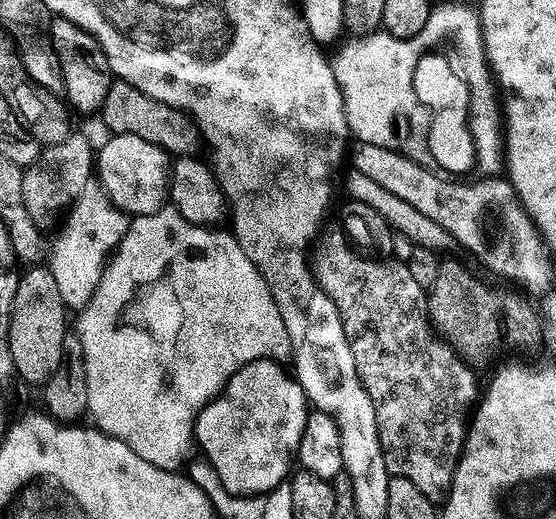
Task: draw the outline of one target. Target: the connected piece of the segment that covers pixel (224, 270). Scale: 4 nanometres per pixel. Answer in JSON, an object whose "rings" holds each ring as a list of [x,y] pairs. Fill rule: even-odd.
{"rings":[[[158,208],[153,214],[138,214],[130,221],[123,240],[113,251],[103,276],[91,296],[87,305],[81,307],[76,315],[77,327],[75,333],[81,341],[83,348],[83,360],[85,361],[85,375],[87,376],[87,404],[89,414],[94,418],[96,429],[110,434],[113,438],[123,440],[143,460],[155,463],[156,466],[172,467],[172,462],[177,462],[192,447],[195,442],[195,423],[198,414],[225,389],[229,378],[239,368],[243,368],[248,362],[254,362],[260,358],[272,358],[281,360],[290,353],[289,324],[282,316],[275,296],[267,284],[267,280],[259,272],[256,264],[249,259],[247,252],[233,237],[228,229],[217,230],[200,222],[194,222],[192,218],[184,218],[181,211],[176,208]]]}

